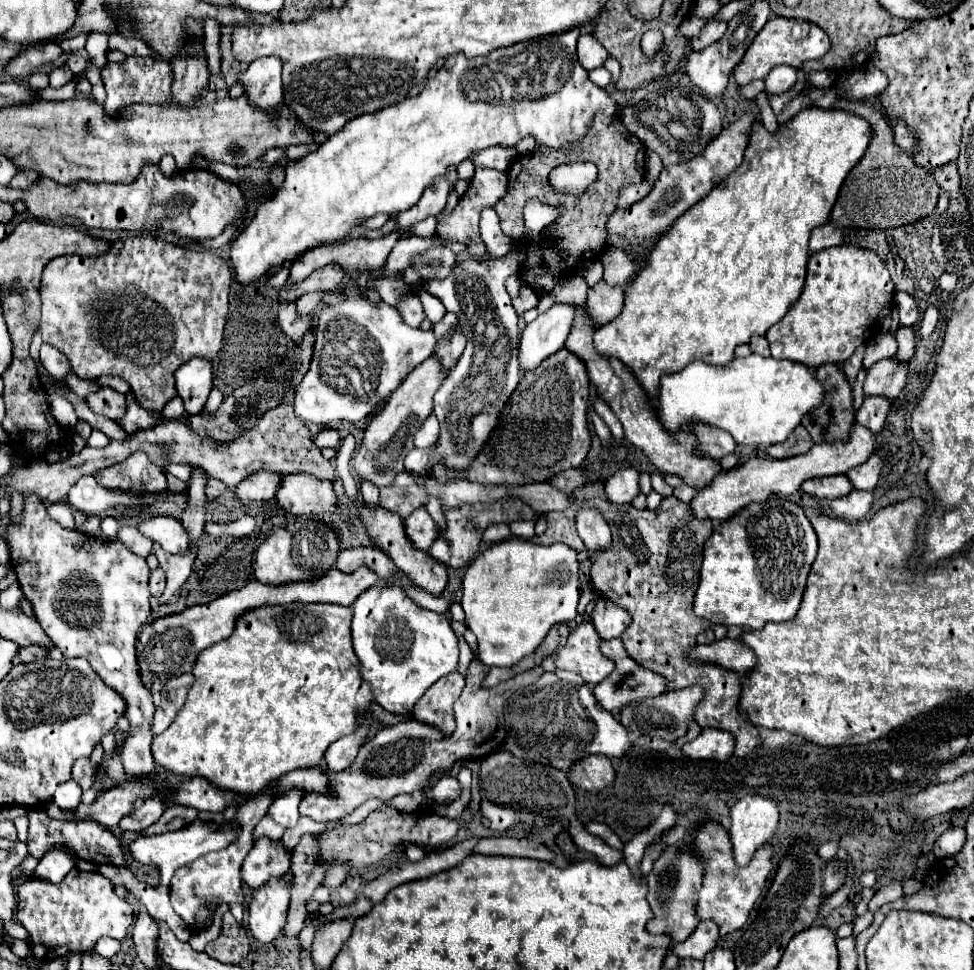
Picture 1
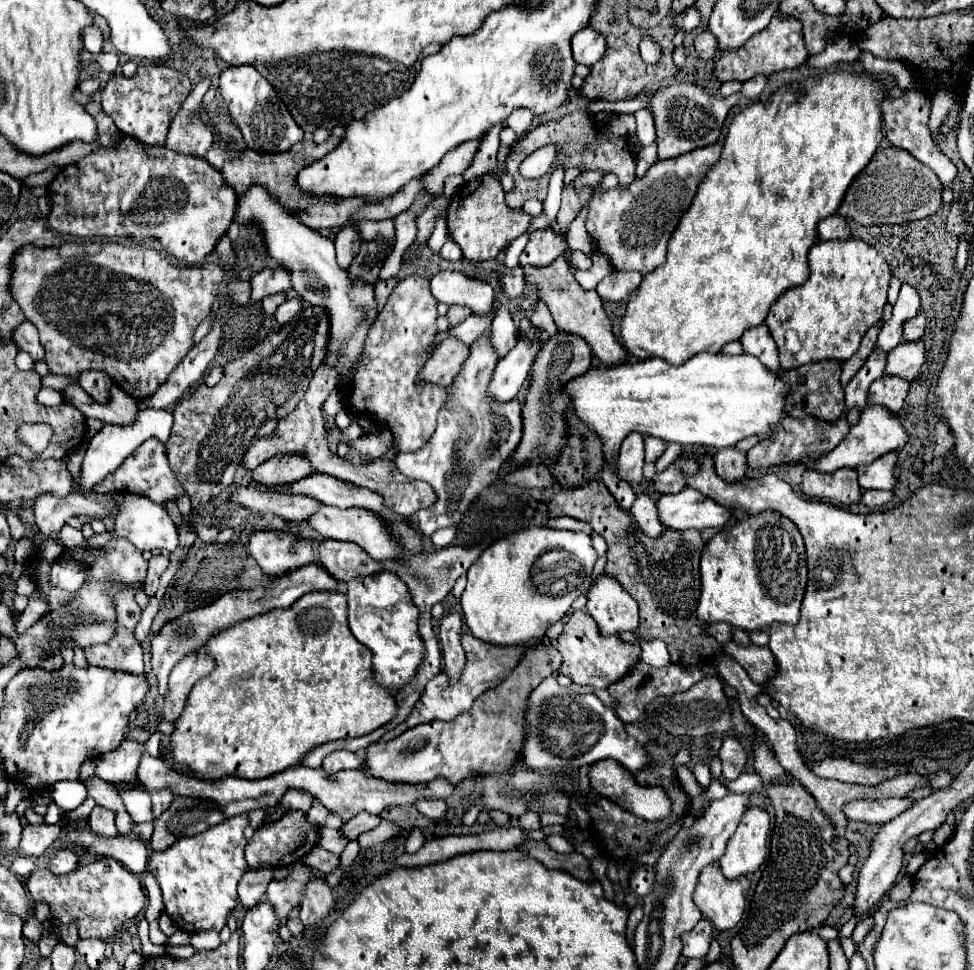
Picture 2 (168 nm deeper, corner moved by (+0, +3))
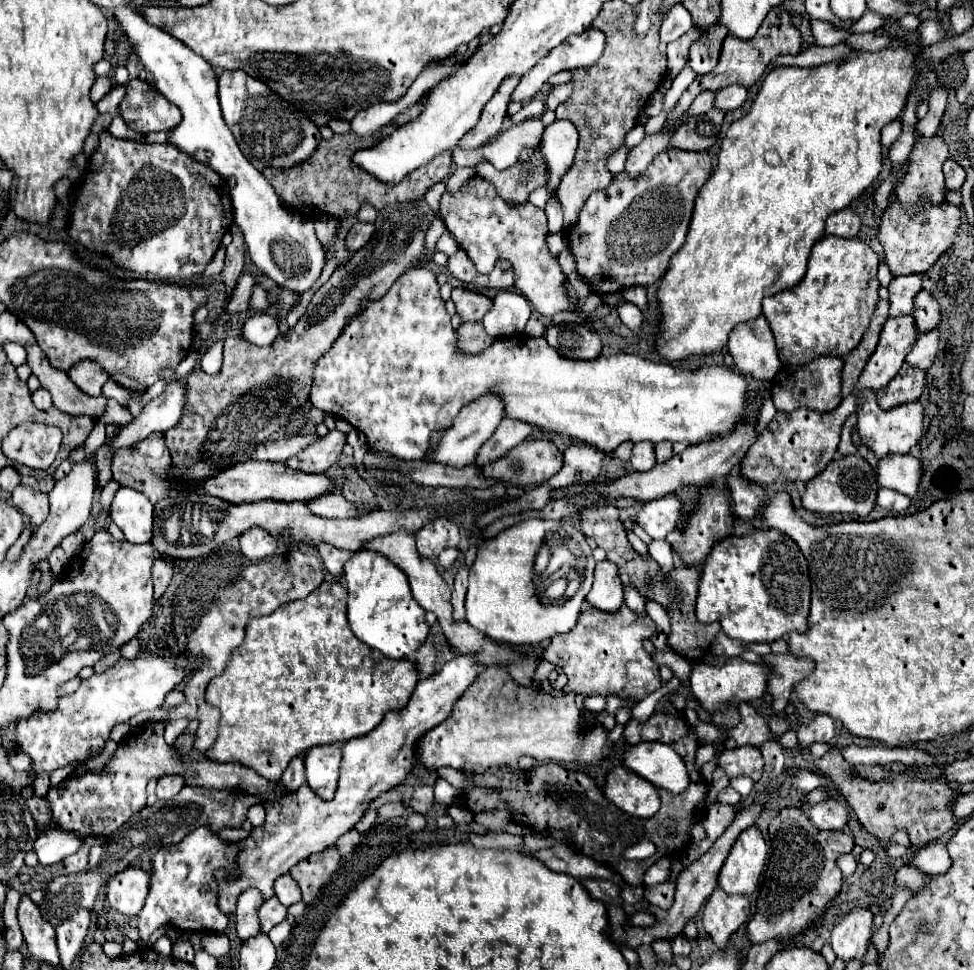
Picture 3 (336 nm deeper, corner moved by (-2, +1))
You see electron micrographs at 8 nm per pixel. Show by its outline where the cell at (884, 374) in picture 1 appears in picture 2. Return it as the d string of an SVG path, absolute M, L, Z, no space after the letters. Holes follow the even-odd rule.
M922 339L900 343L888 355L886 375L898 375L902 379L912 381L918 375L920 367L924 365L924 353L926 353L926 349L924 349Z

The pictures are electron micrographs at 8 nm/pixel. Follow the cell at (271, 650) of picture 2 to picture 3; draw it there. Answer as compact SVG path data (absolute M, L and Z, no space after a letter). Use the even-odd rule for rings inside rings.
M324 581L308 597L296 599L296 601L288 603L288 605L280 607L280 611L274 611L268 617L262 617L262 619L258 617L258 619L250 619L248 621L244 643L236 651L232 651L232 659L226 665L226 673L222 673L220 677L214 677L208 683L208 687L206 687L206 695L204 695L206 701L210 701L210 705L216 707L216 709L220 709L220 713L222 713L216 743L206 751L206 757L212 759L212 761L216 761L216 763L234 761L234 763L240 763L244 767L254 769L262 777L272 777L274 781L278 781L282 777L284 769L288 767L290 759L296 757L298 753L302 753L302 751L306 751L310 747L316 747L316 745L346 743L346 741L350 741L354 737L364 737L370 731L374 731L382 723L382 719L384 719L384 715L388 711L400 711L400 709L404 709L404 705L408 703L408 699L410 699L410 695L412 695L418 679L420 677L416 677L416 669L412 669L412 661L408 661L408 659L404 659L404 661L392 661L392 659L384 657L380 651L370 649L360 639L354 637L354 633L350 631L348 619L346 619L346 589L338 581Z

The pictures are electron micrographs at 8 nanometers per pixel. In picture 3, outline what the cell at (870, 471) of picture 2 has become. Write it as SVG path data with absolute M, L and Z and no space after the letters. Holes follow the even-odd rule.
M888 455L878 461L876 481L880 487L894 489L908 497L914 497L918 491L922 467L914 455Z

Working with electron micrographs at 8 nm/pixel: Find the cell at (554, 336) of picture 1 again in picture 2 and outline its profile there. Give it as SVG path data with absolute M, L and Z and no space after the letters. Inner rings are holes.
M528 331L522 335L518 345L504 359L498 361L488 385L488 395L494 401L506 403L518 395L518 391L524 387L528 379L528 371L536 359L538 349L540 349L538 333Z

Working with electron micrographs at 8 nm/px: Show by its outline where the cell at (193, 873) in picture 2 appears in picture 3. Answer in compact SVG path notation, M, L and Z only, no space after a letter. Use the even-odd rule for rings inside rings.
M194 829L184 841L162 847L156 851L152 859L152 883L146 903L138 915L138 931L140 941L148 947L150 935L160 925L174 925L180 933L196 933L196 931L214 931L224 933L228 929L228 913L224 913L218 905L218 879L214 871L228 871L228 875L238 875L236 857L240 847L212 833L210 829Z

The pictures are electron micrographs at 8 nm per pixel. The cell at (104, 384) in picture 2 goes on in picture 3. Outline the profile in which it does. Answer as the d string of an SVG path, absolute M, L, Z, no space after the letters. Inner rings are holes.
M92 361L76 363L68 371L68 377L78 385L78 389L82 389L90 397L102 395L102 387L108 381L108 373L104 373L104 369L100 369L100 365Z

